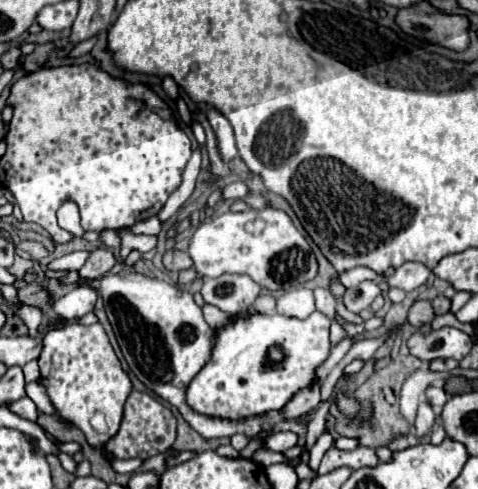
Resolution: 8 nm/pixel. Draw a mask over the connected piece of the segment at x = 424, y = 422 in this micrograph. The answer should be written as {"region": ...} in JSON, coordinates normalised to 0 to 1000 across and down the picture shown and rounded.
{"region":[[[885,822],[885,826],[877,830],[872,859],[868,859],[868,883],[872,883],[872,896],[893,896],[893,892],[902,892],[906,871],[910,871],[910,859],[914,859],[914,851],[910,851],[906,834],[902,834],[893,822]]]}

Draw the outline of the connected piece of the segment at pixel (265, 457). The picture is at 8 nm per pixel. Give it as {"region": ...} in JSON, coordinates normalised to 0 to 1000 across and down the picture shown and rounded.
{"region":[[[546,916],[546,920],[538,920],[533,928],[529,928],[529,941],[538,945],[538,949],[546,949],[546,953],[567,953],[567,949],[579,949],[579,945],[600,945],[600,937],[592,933],[592,928],[584,928],[584,924],[567,924],[567,920],[554,920],[554,916]]]}

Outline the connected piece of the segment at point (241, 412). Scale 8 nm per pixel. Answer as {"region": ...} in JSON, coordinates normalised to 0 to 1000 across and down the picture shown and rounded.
{"region":[[[655,638],[646,650],[600,650],[592,642],[487,646],[471,667],[450,671],[441,736],[416,757],[391,793],[400,838],[471,859],[546,851],[592,830],[659,777],[659,757],[688,732],[692,654]]]}

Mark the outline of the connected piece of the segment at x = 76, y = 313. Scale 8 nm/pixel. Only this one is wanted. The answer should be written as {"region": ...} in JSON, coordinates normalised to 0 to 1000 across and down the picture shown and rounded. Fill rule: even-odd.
{"region":[[[161,585],[132,609],[115,613],[111,634],[115,634],[115,642],[132,646],[136,654],[161,654],[161,650],[195,638],[199,618],[203,618],[203,597],[195,597],[195,589]]]}

